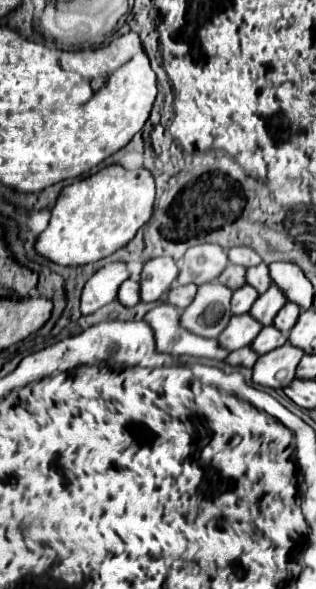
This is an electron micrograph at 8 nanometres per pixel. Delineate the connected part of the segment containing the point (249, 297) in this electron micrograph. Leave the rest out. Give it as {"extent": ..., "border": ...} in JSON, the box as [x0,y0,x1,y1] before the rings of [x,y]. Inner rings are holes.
{"extent":[232,286,260,314],"border":[[[242,286],[238,290],[234,290],[232,296],[232,314],[246,314],[252,304],[256,302],[260,294],[256,294],[256,290],[252,290],[252,286]]]}

